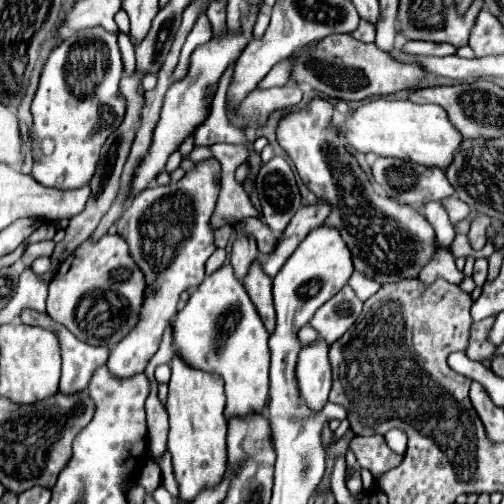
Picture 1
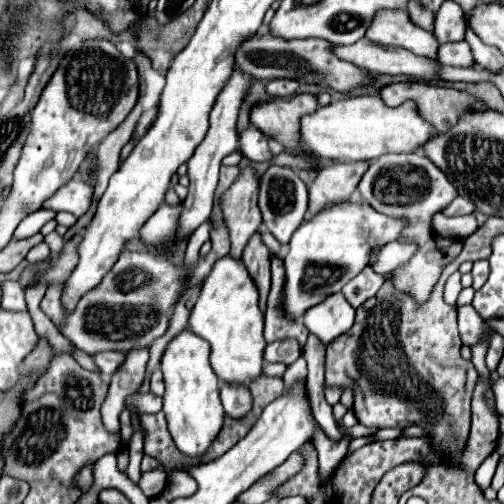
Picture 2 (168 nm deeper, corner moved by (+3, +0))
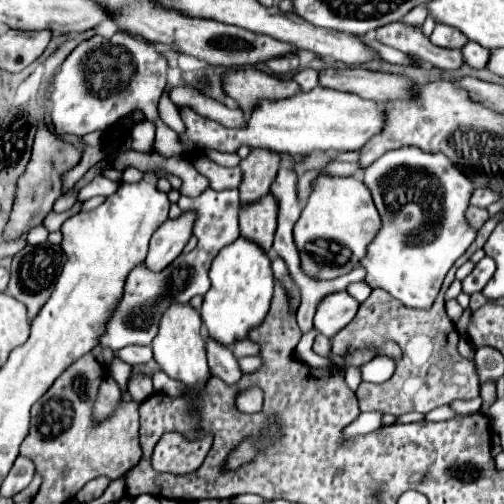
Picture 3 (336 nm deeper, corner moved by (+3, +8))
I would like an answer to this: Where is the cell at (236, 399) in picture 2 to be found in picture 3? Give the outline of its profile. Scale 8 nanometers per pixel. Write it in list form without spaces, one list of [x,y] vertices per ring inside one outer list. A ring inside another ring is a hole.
[[[206,338],[206,356],[208,356],[208,368],[214,376],[222,378],[226,384],[234,384],[240,380],[242,372],[238,368],[238,360],[224,344]]]

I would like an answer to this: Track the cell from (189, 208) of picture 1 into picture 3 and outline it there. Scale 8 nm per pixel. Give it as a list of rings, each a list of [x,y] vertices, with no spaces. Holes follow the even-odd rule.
[[[140,374],[134,376],[132,380],[129,380],[127,390],[134,401],[143,402],[148,396],[154,394],[151,376]]]

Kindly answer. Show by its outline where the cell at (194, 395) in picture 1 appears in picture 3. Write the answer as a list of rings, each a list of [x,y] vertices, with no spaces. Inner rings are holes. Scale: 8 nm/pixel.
[[[170,304],[170,310],[166,310],[158,324],[158,334],[152,340],[154,360],[158,362],[160,370],[164,370],[170,378],[184,382],[190,386],[186,396],[192,396],[204,388],[204,384],[210,378],[208,362],[206,362],[206,348],[204,348],[204,336],[202,336],[202,320],[200,314],[190,304]]]

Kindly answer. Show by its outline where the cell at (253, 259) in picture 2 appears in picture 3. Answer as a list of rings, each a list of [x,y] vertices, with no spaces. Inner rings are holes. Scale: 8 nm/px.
[[[270,194],[258,200],[258,204],[246,204],[246,208],[240,208],[240,234],[256,244],[262,244],[262,248],[268,252],[276,232],[276,212],[278,202]]]

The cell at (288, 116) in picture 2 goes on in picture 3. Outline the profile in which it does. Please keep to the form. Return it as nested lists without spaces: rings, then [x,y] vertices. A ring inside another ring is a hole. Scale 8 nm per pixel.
[[[240,68],[240,70],[228,70],[222,74],[222,88],[224,92],[234,98],[244,112],[252,110],[254,104],[260,100],[280,100],[294,96],[300,86],[290,78],[278,78],[272,74],[266,74],[258,68]]]

